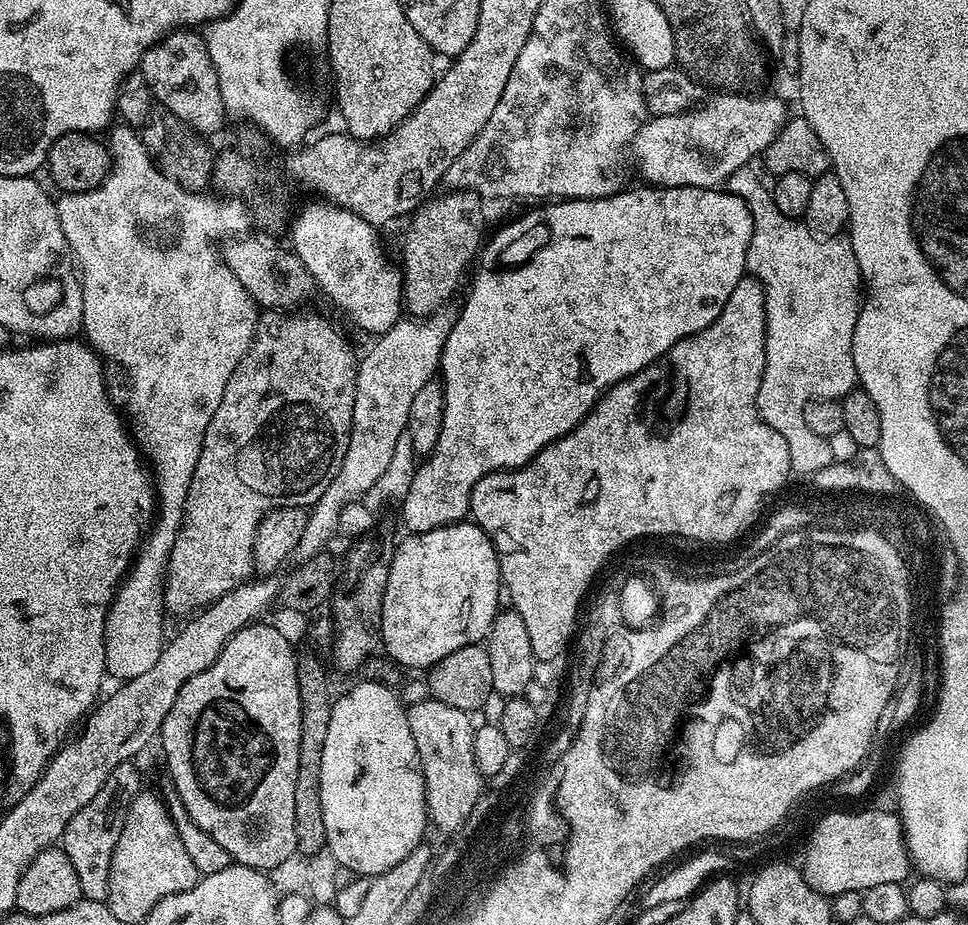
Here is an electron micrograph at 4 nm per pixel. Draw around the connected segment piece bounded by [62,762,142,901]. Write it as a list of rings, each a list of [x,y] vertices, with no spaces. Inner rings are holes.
[[[135,763],[120,764],[102,782],[102,790],[70,818],[62,837],[62,847],[74,866],[74,874],[78,874],[80,894],[86,900],[108,899],[108,883],[110,882],[110,866],[114,858],[114,846],[118,846],[118,838],[124,829],[126,814],[134,802],[134,798],[142,791],[140,772]]]

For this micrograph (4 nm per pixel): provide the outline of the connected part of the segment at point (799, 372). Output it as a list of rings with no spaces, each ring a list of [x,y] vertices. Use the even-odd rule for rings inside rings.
[[[760,196],[760,212],[752,215],[756,221],[748,247],[747,271],[764,284],[768,326],[764,381],[758,390],[756,405],[761,418],[786,438],[793,473],[811,474],[822,470],[833,459],[827,439],[806,426],[804,408],[812,400],[840,400],[857,387],[852,343],[862,303],[862,277],[851,240],[843,235],[821,238],[810,234],[808,227],[799,219],[791,220],[783,207],[776,212],[778,208],[772,208],[776,196],[771,200],[769,197]]]

